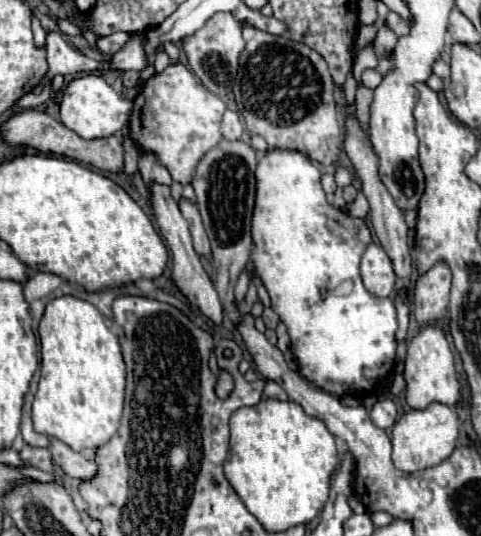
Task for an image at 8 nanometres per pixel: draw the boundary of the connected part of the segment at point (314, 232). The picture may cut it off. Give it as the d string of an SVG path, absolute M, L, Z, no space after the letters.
M282 149L268 151L258 161L256 181L256 207L252 217L252 239L256 247L252 261L256 275L270 293L272 309L288 327L300 373L330 395L354 395L362 399L380 385L380 377L390 375L396 355L394 333L398 329L392 299L374 297L362 285L360 257L366 245L372 243L370 231L364 219L354 219L326 201L320 171L304 153Z

